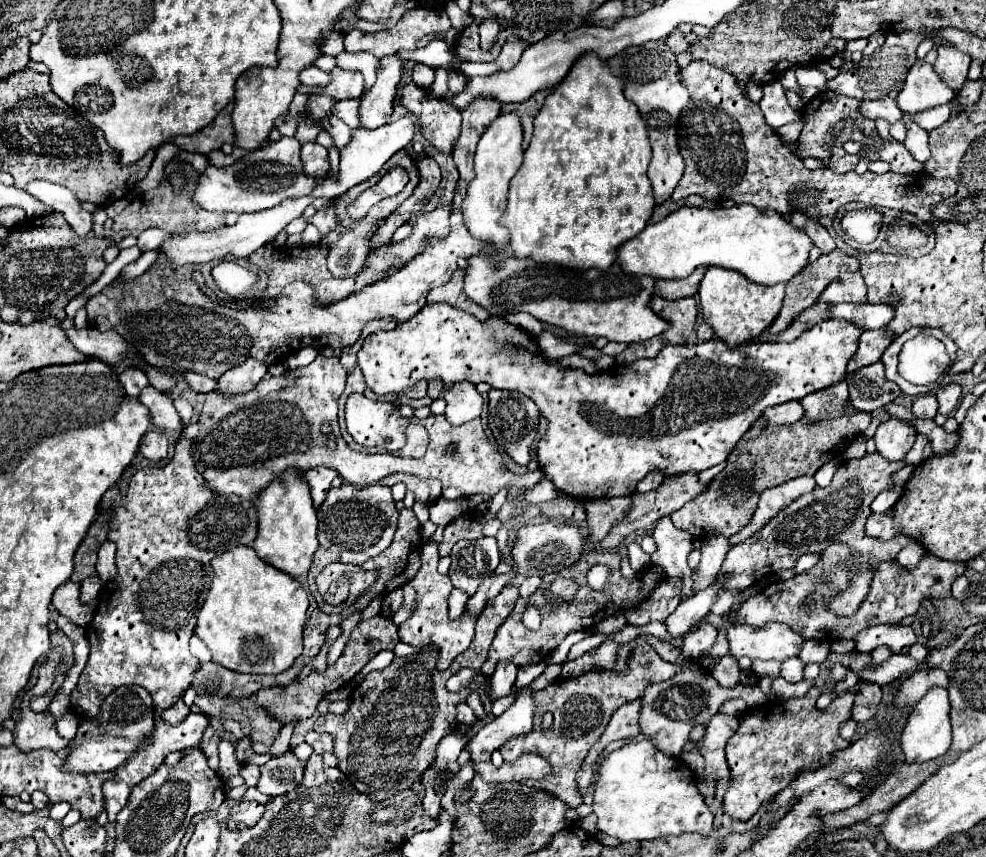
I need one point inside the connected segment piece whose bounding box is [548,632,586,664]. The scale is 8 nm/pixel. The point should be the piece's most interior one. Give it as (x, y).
(558, 656)

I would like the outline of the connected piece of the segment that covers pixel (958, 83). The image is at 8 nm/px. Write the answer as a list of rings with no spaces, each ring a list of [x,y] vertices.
[[[940,46],[937,58],[933,64],[934,70],[954,90],[960,90],[966,84],[966,74],[970,66],[970,56],[960,52],[958,48]]]

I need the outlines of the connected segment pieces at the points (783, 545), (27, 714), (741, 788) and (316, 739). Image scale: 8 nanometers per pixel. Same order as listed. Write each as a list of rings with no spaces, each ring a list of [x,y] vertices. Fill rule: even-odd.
[[[878,452],[866,454],[858,460],[844,462],[836,470],[830,486],[826,486],[826,488],[816,486],[812,492],[798,496],[780,514],[776,514],[774,520],[770,520],[760,532],[756,532],[748,540],[736,544],[726,554],[726,564],[722,564],[722,572],[734,572],[734,576],[730,576],[730,584],[726,584],[726,588],[744,590],[744,588],[752,586],[754,580],[762,578],[768,572],[780,572],[786,568],[794,568],[796,560],[804,554],[820,554],[832,542],[844,542],[855,550],[848,566],[858,568],[858,570],[850,572],[850,580],[844,590],[828,596],[826,608],[836,616],[852,616],[868,594],[870,580],[874,576],[876,566],[882,562],[896,560],[898,552],[912,542],[912,538],[906,538],[906,536],[899,536],[888,541],[876,540],[864,532],[864,522],[872,514],[872,510],[870,510],[872,500],[882,490],[892,488],[890,476],[902,466],[906,466],[906,464],[884,460],[884,456],[880,456]]]
[[[28,696],[24,698],[20,710],[22,710],[22,718],[16,722],[14,744],[22,752],[30,752],[38,748],[50,748],[50,750],[66,748],[68,740],[58,736],[56,720],[52,718],[50,712],[34,712],[28,706]]]
[[[812,688],[806,696],[802,698],[790,698],[784,702],[778,702],[776,708],[772,704],[766,704],[770,708],[762,708],[762,710],[754,710],[748,712],[740,718],[740,726],[736,730],[736,734],[728,740],[726,750],[728,750],[728,766],[730,766],[730,786],[724,794],[724,812],[736,820],[750,820],[760,806],[770,800],[772,796],[776,796],[782,788],[786,788],[786,784],[790,784],[790,780],[794,780],[794,776],[798,776],[798,772],[802,772],[804,768],[818,768],[818,764],[826,764],[826,760],[830,760],[828,756],[834,750],[846,748],[850,742],[842,740],[838,734],[840,724],[844,724],[846,720],[852,718],[852,706],[854,706],[854,696],[856,692],[844,692],[840,696],[834,698],[834,702],[830,704],[828,710],[820,712],[816,710],[816,700],[820,696],[820,688]]]
[[[308,732],[306,734],[306,742],[314,748],[314,752],[318,752],[324,758],[324,764],[328,766],[336,766],[338,762],[334,760],[334,752],[332,752],[332,738],[328,734],[316,734],[316,732]]]

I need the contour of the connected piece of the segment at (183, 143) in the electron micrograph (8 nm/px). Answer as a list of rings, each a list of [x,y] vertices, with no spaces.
[[[230,102],[212,124],[196,132],[194,136],[176,136],[174,144],[178,144],[186,152],[198,152],[198,154],[210,154],[212,150],[220,150],[222,144],[234,144],[236,134],[232,128],[232,108]]]

